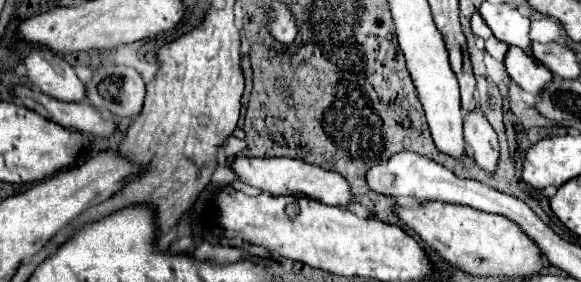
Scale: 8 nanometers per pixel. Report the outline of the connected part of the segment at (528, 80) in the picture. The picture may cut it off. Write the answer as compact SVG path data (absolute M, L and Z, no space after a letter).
M510 48L504 64L506 64L506 72L510 74L510 78L520 88L524 88L526 92L532 92L532 94L544 92L544 88L554 78L554 74L542 62L538 62L530 50Z

